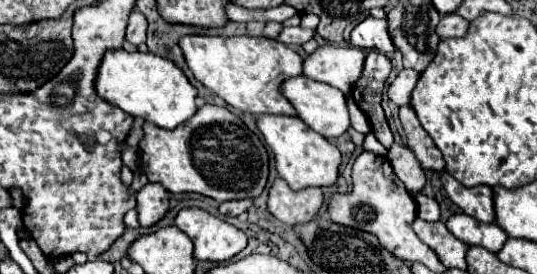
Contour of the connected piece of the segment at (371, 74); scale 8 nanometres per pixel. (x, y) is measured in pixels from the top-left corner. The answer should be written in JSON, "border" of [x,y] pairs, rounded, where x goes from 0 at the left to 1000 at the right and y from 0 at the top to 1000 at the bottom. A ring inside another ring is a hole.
{"border":[[[687,190],[680,204],[672,285],[661,299],[657,336],[654,336],[657,365],[683,423],[698,504],[717,540],[724,540],[732,526],[732,489],[724,474],[724,453],[721,453],[713,394],[709,394],[709,336],[717,321],[724,263],[728,263],[728,219],[709,190]]]}

